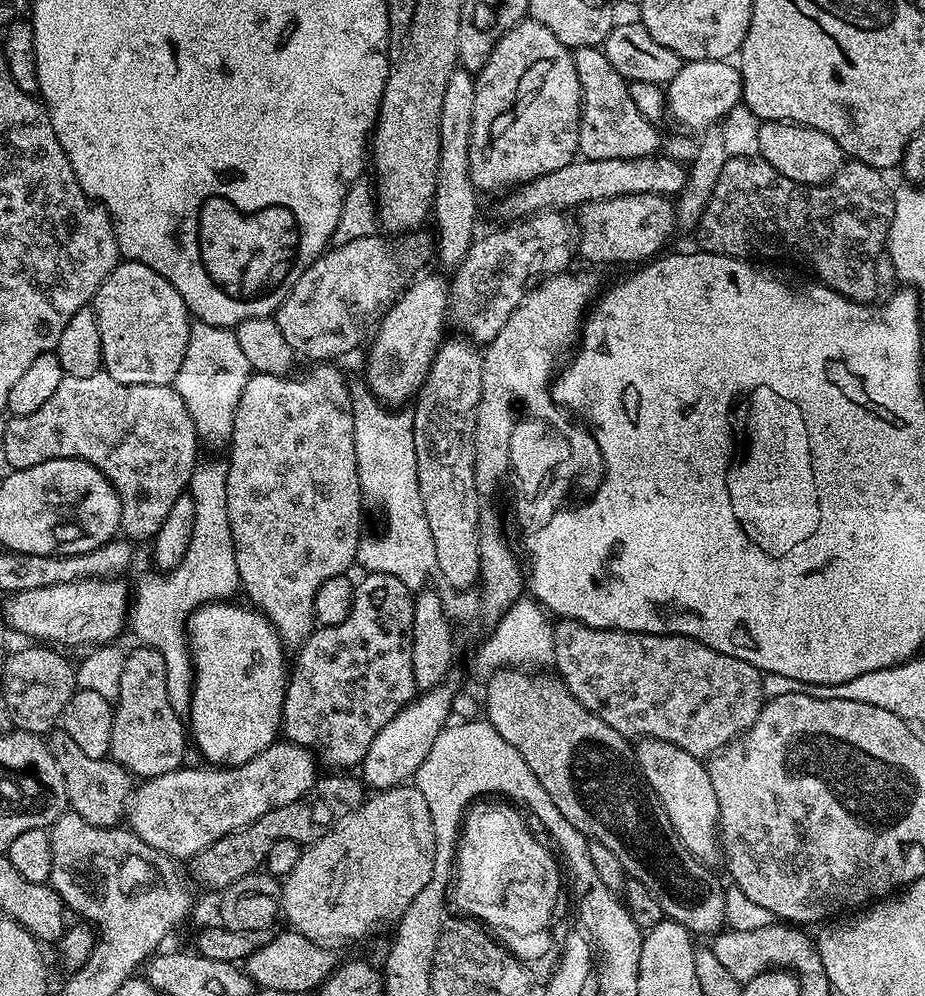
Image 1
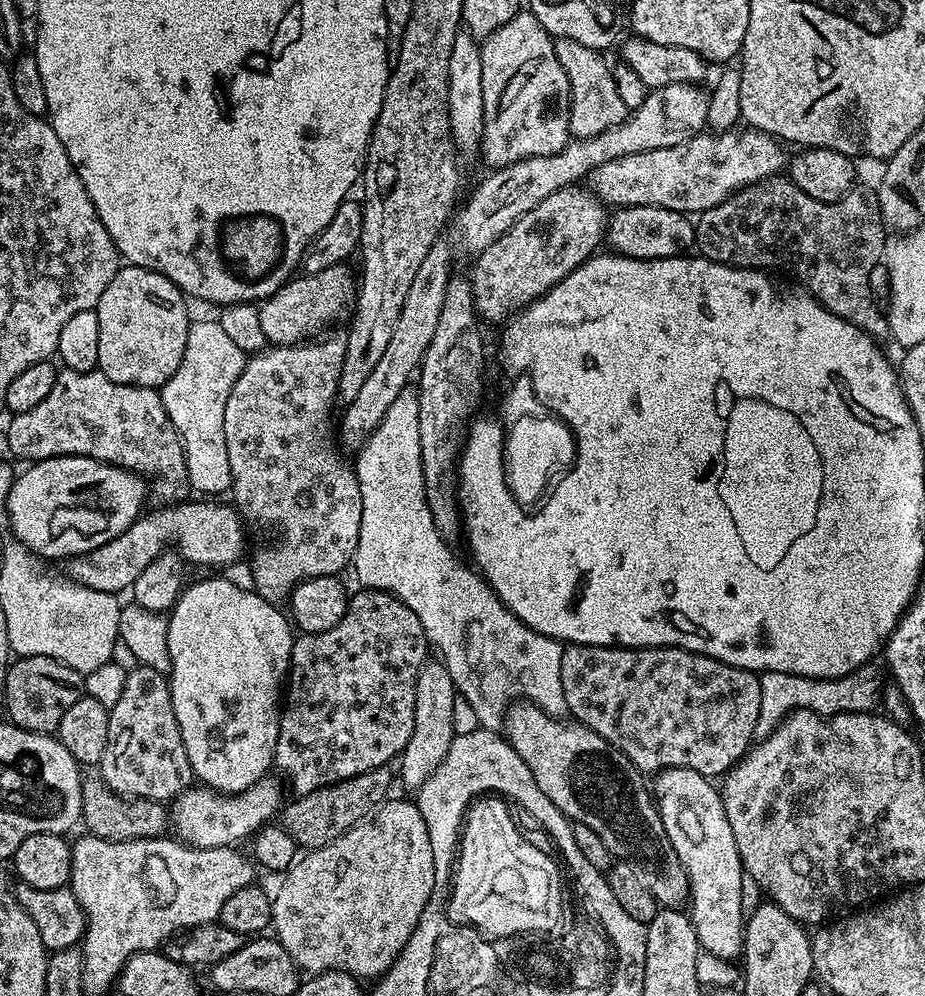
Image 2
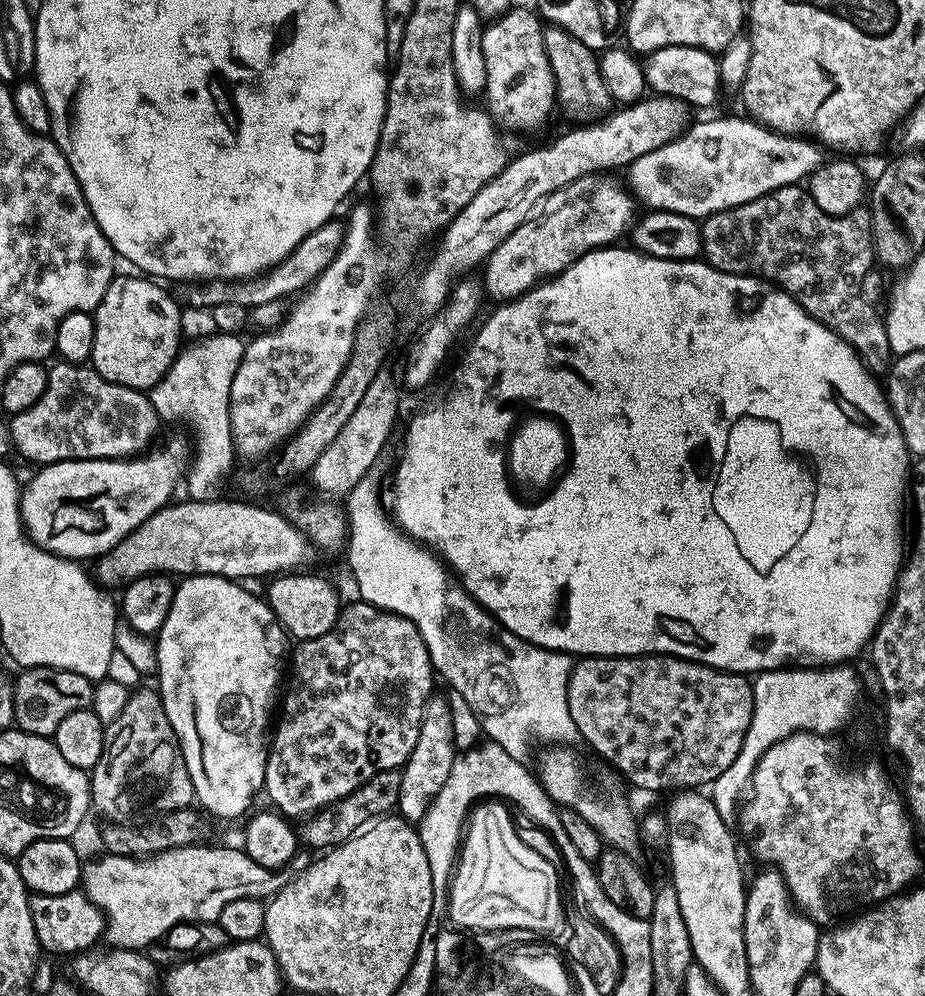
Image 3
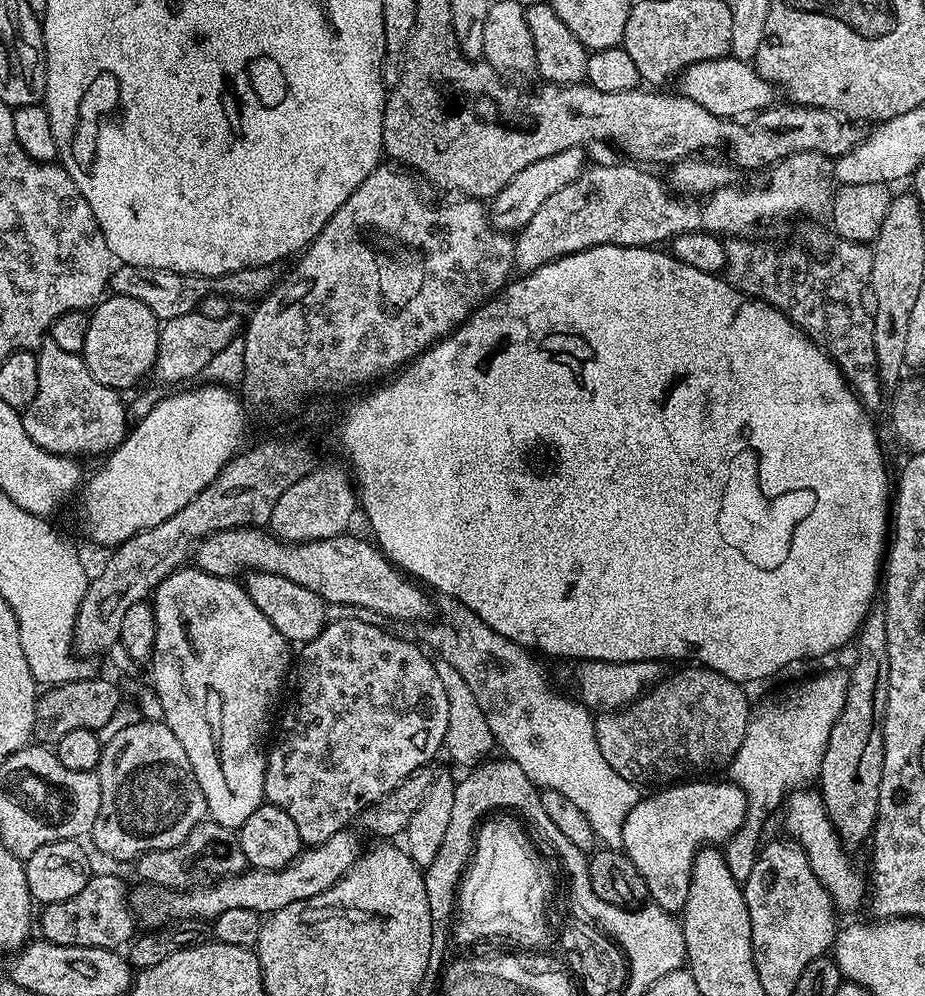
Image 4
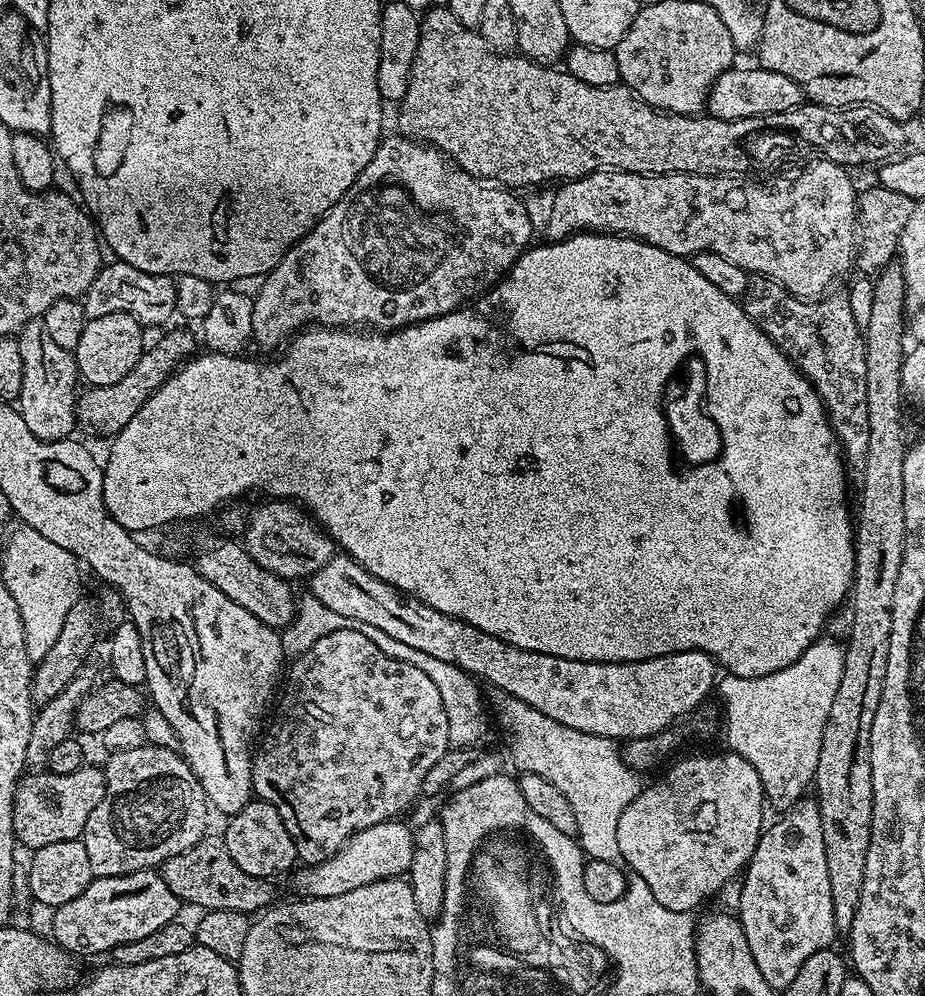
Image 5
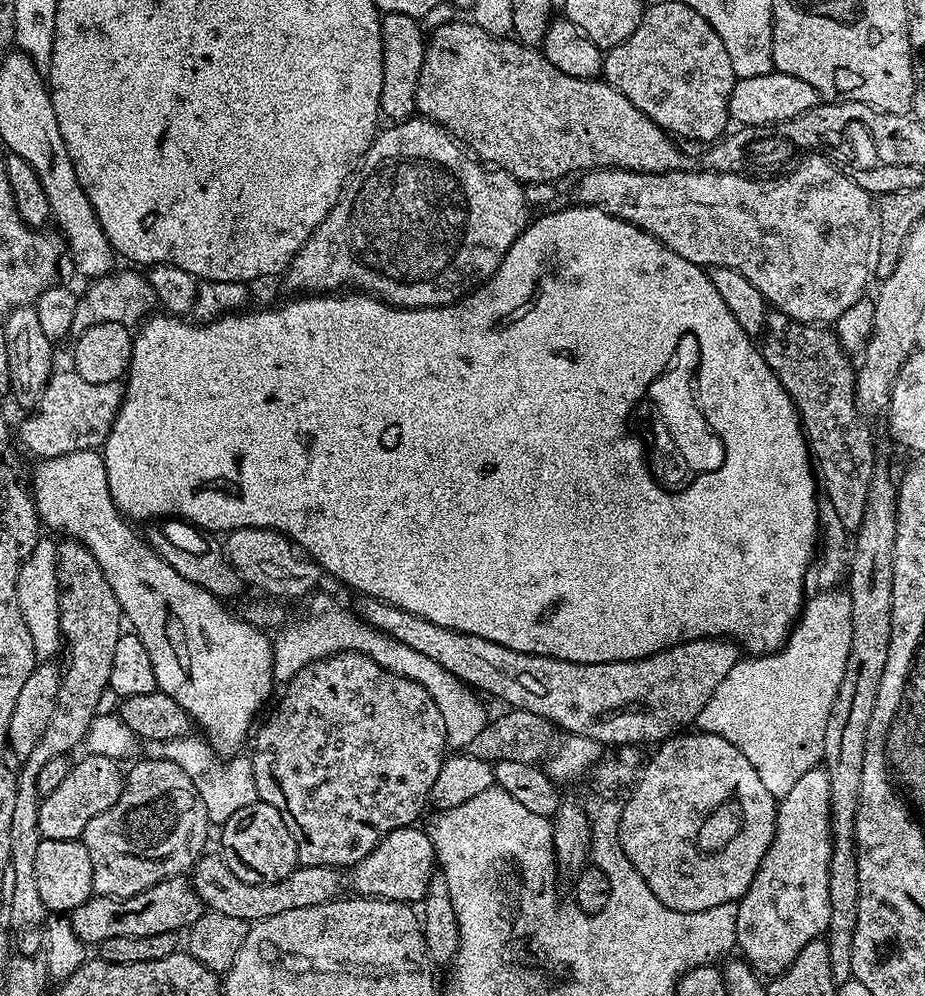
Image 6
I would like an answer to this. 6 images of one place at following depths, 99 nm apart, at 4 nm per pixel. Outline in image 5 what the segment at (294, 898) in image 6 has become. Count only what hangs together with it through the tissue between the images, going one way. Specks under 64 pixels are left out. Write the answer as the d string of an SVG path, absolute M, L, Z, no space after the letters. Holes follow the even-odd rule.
M205 835L204 839L190 846L190 850L182 850L182 854L176 854L160 865L160 877L185 905L197 904L200 910L225 908L249 914L263 913L277 899L276 888L272 885L275 883L268 878L246 874L246 870L230 858L230 850L226 850L223 839L212 835Z

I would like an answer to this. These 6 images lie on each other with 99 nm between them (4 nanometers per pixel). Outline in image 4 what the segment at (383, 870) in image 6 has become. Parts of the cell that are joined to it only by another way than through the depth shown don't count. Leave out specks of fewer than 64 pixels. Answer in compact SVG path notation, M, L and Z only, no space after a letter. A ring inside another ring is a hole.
M345 830L326 838L326 842L305 847L288 865L284 868L276 868L273 872L268 872L265 868L252 868L241 872L238 876L226 876L217 879L215 882L209 883L212 884L209 888L194 889L195 887L193 887L191 890L161 890L156 886L140 886L136 896L134 892L134 912L139 923L141 920L144 926L164 926L172 922L168 921L172 919L188 922L193 918L200 918L196 916L214 918L218 914L222 914L222 910L234 910L235 908L245 908L261 914L271 914L290 906L290 902L309 900L326 890L330 890L330 886L337 884L352 869L361 852L362 847L360 848L359 842L356 841L355 834L352 833L352 830Z

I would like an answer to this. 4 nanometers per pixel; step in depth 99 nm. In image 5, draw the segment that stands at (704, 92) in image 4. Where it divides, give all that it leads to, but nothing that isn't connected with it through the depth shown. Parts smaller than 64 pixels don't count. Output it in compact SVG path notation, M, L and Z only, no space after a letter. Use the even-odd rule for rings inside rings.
M759 66L740 67L729 68L714 82L708 95L707 115L723 120L741 120L742 118L754 118L766 114L782 114L786 110L805 103L804 91L801 90L798 82L794 82L794 78Z

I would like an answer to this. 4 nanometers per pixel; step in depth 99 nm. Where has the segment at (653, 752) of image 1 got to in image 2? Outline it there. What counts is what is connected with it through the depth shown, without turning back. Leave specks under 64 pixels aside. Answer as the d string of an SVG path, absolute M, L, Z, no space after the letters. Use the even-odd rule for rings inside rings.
M664 768L661 772L655 773L654 780L656 780L654 803L660 810L662 826L670 838L670 846L674 846L678 862L686 870L688 900L690 905L692 904L690 919L700 947L718 958L735 961L744 947L746 877L738 854L738 846L734 842L734 830L730 830L730 818L726 818L721 789L717 785L715 788L712 785L715 783L709 777L698 774L698 770L689 768Z

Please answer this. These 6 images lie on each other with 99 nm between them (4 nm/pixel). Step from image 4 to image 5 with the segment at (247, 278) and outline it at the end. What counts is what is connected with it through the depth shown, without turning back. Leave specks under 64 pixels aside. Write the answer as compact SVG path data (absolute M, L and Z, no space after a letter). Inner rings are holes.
M111 261L103 265L94 282L87 288L82 297L84 313L89 319L114 313L130 313L142 326L160 326L172 316L175 317L177 306L177 290L173 277L148 274L137 270L129 263Z

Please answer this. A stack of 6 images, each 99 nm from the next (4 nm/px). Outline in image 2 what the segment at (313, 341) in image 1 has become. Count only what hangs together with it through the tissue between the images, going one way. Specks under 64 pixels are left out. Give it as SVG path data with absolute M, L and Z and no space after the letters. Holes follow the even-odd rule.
M343 262L316 275L305 275L304 292L300 292L296 282L292 282L263 301L258 311L263 323L270 326L266 332L267 339L272 342L300 342L305 338L316 338L331 320L338 319L344 311L347 313L354 300L354 272L352 276L348 266Z

